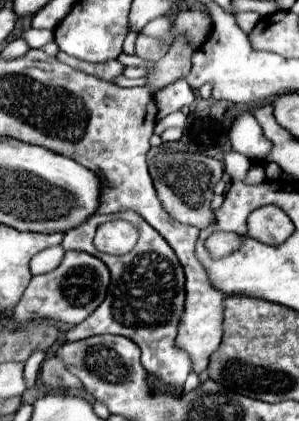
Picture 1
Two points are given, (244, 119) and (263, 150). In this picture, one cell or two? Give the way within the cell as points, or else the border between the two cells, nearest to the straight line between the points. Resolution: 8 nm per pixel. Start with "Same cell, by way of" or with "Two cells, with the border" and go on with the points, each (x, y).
Same cell, by way of (259, 149)

